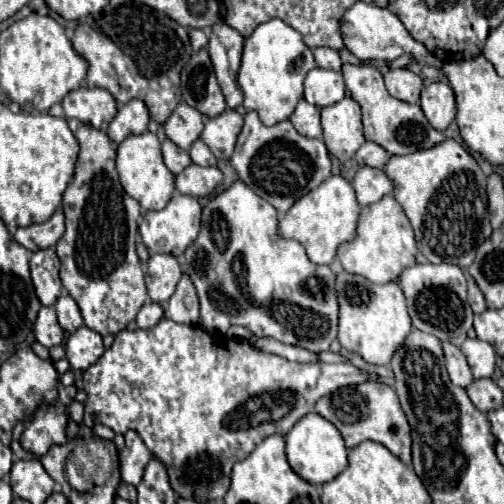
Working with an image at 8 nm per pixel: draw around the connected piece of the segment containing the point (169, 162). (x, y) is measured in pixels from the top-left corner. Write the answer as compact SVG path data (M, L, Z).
M164 140L164 142L162 142L162 156L164 164L168 166L168 170L170 170L172 174L180 174L186 166L192 164L190 154L188 154L186 150L178 148L178 146L176 146L174 142L170 142L170 140Z

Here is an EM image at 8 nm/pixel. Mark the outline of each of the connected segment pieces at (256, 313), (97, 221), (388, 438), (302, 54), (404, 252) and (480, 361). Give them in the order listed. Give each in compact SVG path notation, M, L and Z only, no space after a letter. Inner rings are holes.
M242 180L214 196L202 208L200 234L186 248L188 276L192 278L200 296L200 326L206 332L226 332L232 324L248 328L256 336L276 338L284 344L294 344L310 352L324 352L330 348L338 330L338 300L334 290L336 276L328 266L312 264L298 240L278 236L278 212L272 204L262 200Z
M80 124L76 130L76 138L80 142L80 154L76 162L76 172L72 182L68 184L64 192L64 214L66 214L66 232L56 244L56 254L62 262L60 268L60 280L64 288L70 292L70 296L76 300L84 324L102 336L106 334L118 334L126 328L128 322L132 322L142 308L144 300L148 298L146 286L144 286L144 274L140 268L140 260L136 256L136 232L138 232L138 216L140 216L140 204L126 196L124 188L118 182L116 172L116 150L112 140L98 128L92 128L90 124Z
M364 382L358 386L344 386L336 392L322 396L314 412L318 412L322 418L330 420L342 434L346 448L352 450L364 440L378 442L386 446L394 456L398 456L404 464L412 464L412 438L410 438L410 426L406 420L406 414L400 408L396 392L380 382Z
M272 18L250 34L244 42L242 66L238 70L238 84L244 92L244 108L258 112L266 126L274 126L294 112L302 98L302 84L306 74L316 66L312 50L304 44L302 34L280 18Z
M384 196L380 202L364 206L358 220L358 236L338 248L338 260L342 268L350 274L368 278L374 284L394 282L402 270L416 264L416 254L418 248L410 220L392 196Z
M478 338L474 340L466 340L460 350L464 352L470 370L474 374L474 378L490 378L494 368L496 368L496 352L488 342L482 342Z

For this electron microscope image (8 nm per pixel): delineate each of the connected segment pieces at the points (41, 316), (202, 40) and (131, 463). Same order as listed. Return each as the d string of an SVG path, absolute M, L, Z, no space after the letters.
M54 306L40 308L36 324L34 324L34 336L46 348L52 348L52 346L58 346L64 342L64 330L60 328L60 324L56 320Z
M188 30L188 36L190 36L190 44L192 44L194 52L208 46L208 36L202 30Z
M130 430L124 434L126 446L120 450L120 472L122 480L128 484L138 486L144 474L146 464L152 458L152 452L146 448L144 440L138 436L138 432Z

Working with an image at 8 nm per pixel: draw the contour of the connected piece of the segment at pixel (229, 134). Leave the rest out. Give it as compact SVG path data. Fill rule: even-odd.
M226 108L222 114L206 118L200 138L206 142L206 146L216 158L230 158L234 152L236 138L242 130L242 122L242 114L238 114L232 108Z

